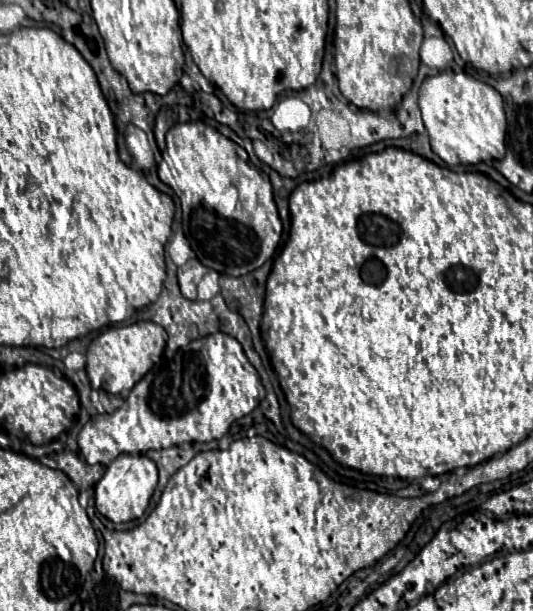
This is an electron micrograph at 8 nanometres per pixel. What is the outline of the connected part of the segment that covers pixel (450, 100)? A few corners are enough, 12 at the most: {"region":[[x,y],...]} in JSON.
{"region":[[454,71],[426,77],[420,111],[448,165],[504,157],[502,95]]}

